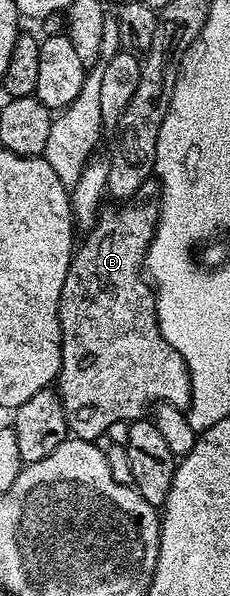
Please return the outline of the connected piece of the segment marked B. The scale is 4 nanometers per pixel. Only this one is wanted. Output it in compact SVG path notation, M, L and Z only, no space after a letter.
M128 203L123 206L124 210L120 209L108 209L105 208L103 212L99 214L97 223L93 229L87 230L84 242L79 242L78 248L72 254L72 262L70 267L66 271L66 283L62 283L62 295L60 296L60 346L62 347L62 359L60 360L60 376L58 378L58 392L60 395L60 402L62 407L66 411L66 423L68 424L68 432L77 441L95 441L99 442L101 438L105 436L107 429L113 426L114 423L122 423L127 421L129 423L141 420L155 406L161 401L170 403L174 407L179 409L187 410L188 405L192 402L192 384L190 383L190 375L188 374L188 368L186 363L182 359L182 355L178 355L178 351L174 351L174 347L170 347L170 343L166 343L166 339L162 335L162 331L158 327L158 319L156 318L156 294L154 292L153 286L150 284L149 278L146 276L146 258L148 255L148 245L152 241L152 236L156 230L156 218L158 216L158 209L155 204L152 205L132 205L136 203Z

